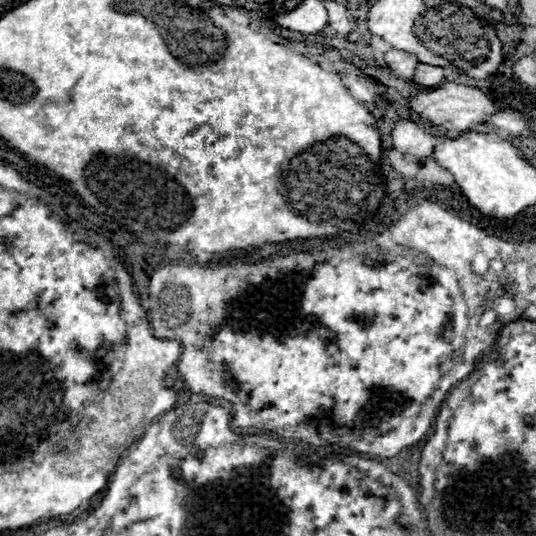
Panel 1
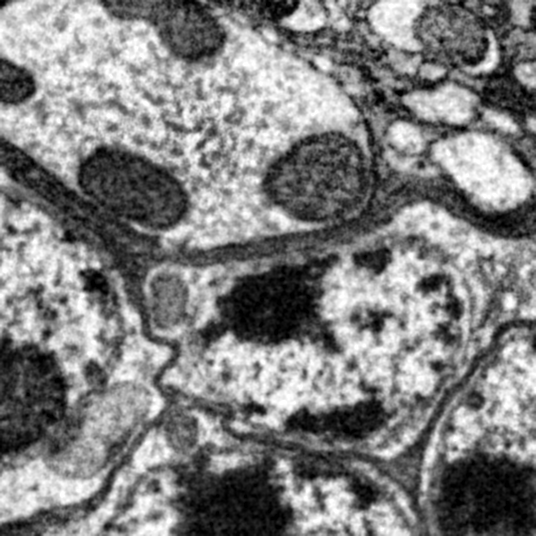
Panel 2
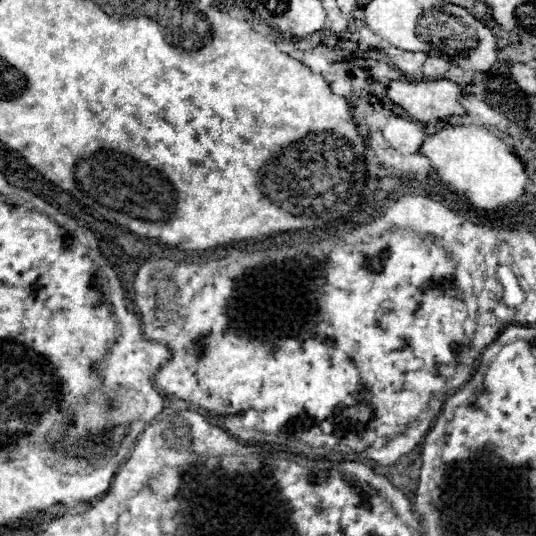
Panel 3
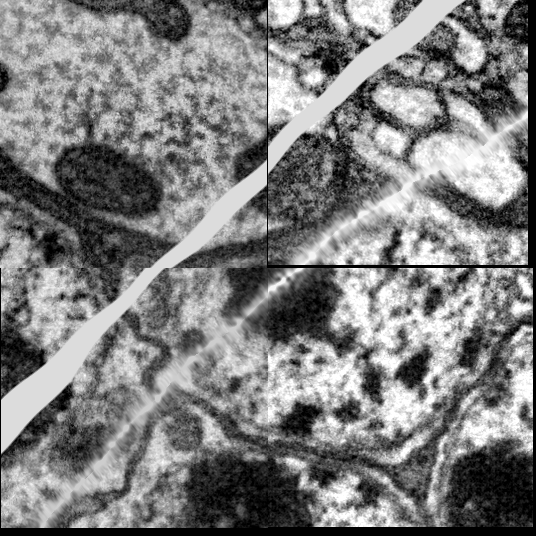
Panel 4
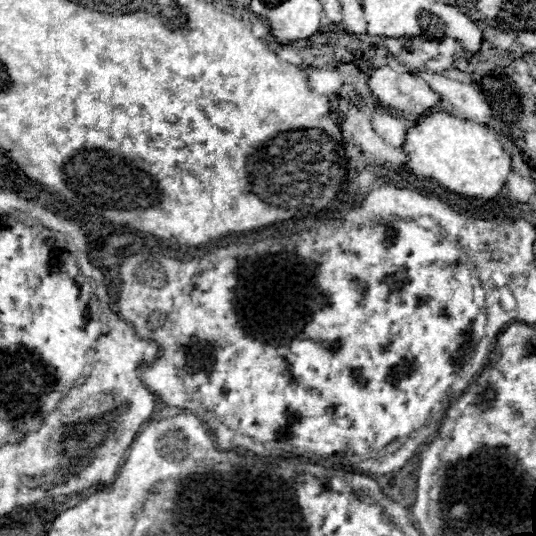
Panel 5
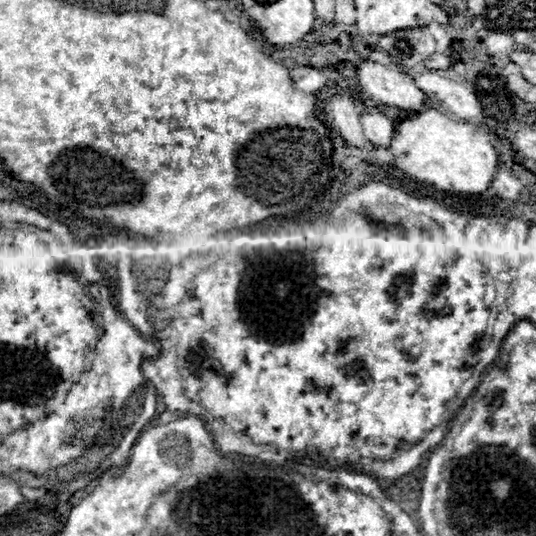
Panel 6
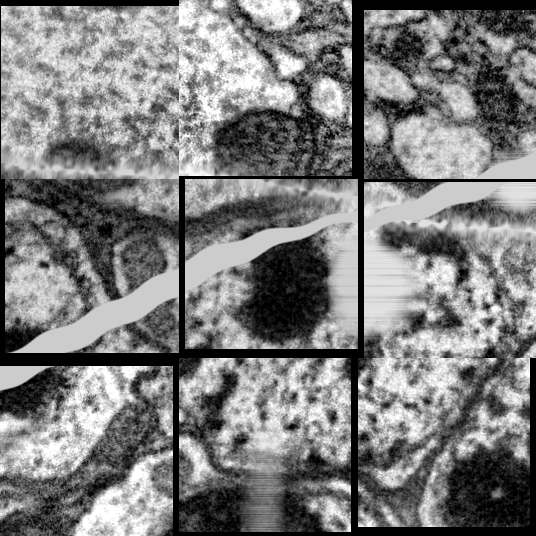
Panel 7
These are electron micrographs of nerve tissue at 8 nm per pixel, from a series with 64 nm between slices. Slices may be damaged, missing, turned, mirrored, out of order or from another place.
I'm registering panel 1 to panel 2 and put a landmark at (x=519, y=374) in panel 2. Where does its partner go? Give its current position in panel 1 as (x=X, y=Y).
(x=520, y=372)

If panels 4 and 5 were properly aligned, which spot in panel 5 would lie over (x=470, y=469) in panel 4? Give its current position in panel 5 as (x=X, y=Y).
(x=459, y=473)

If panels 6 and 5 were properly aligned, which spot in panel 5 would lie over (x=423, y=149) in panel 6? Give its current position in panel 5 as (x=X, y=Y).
(x=429, y=149)

